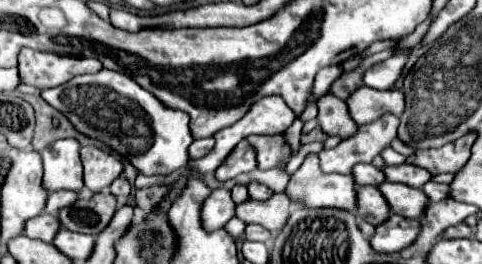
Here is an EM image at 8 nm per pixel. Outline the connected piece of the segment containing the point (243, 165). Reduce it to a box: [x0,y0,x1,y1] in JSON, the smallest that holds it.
[215,138,257,180]

